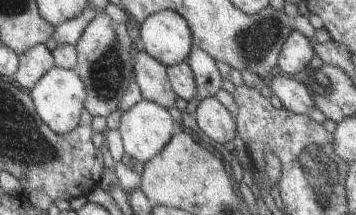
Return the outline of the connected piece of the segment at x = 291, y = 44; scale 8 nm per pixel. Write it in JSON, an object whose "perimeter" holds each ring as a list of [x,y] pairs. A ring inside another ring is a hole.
{"perimeter":[[[292,29],[281,45],[276,60],[276,71],[288,76],[309,68],[308,63],[314,55],[312,45],[302,33]]]}

